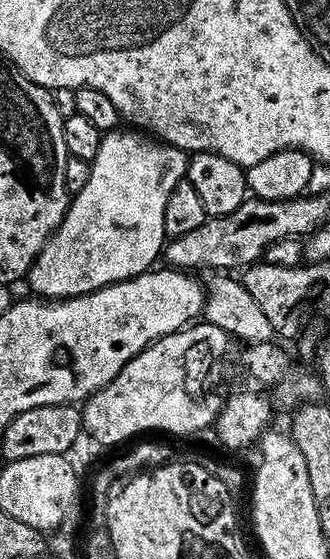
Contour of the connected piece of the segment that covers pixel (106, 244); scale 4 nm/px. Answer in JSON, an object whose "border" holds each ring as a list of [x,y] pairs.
{"border":[[[112,130],[100,139],[99,152],[90,161],[91,173],[81,191],[74,193],[71,207],[57,232],[39,253],[31,266],[31,288],[43,298],[70,298],[96,292],[109,284],[142,276],[165,248],[168,239],[167,203],[177,187],[175,175],[180,175],[189,163],[188,153],[165,144],[139,130]]]}

